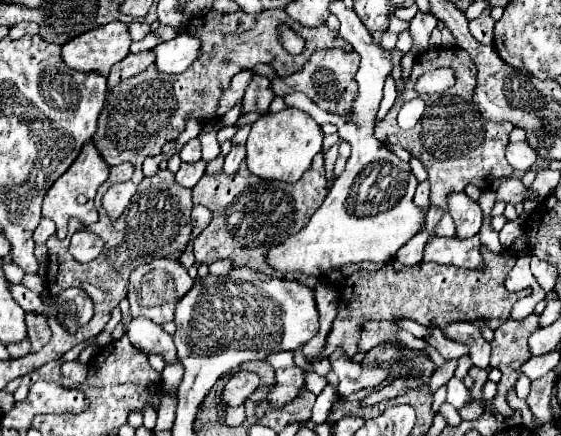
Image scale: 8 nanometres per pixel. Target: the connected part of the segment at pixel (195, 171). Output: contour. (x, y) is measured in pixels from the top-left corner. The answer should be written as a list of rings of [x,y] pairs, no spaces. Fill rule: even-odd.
[[[199,160],[195,164],[181,164],[179,172],[175,174],[177,182],[185,188],[195,188],[195,184],[201,180],[201,176],[205,174],[205,168],[207,168],[207,162],[205,160]]]

